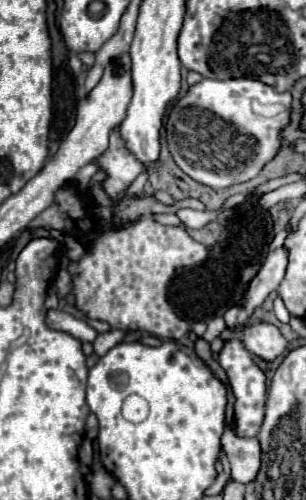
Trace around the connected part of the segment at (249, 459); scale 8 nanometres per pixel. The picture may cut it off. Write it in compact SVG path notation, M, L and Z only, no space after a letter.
M227 428L221 444L231 462L231 478L243 484L251 482L261 464L261 448L257 438L239 438L231 428Z

